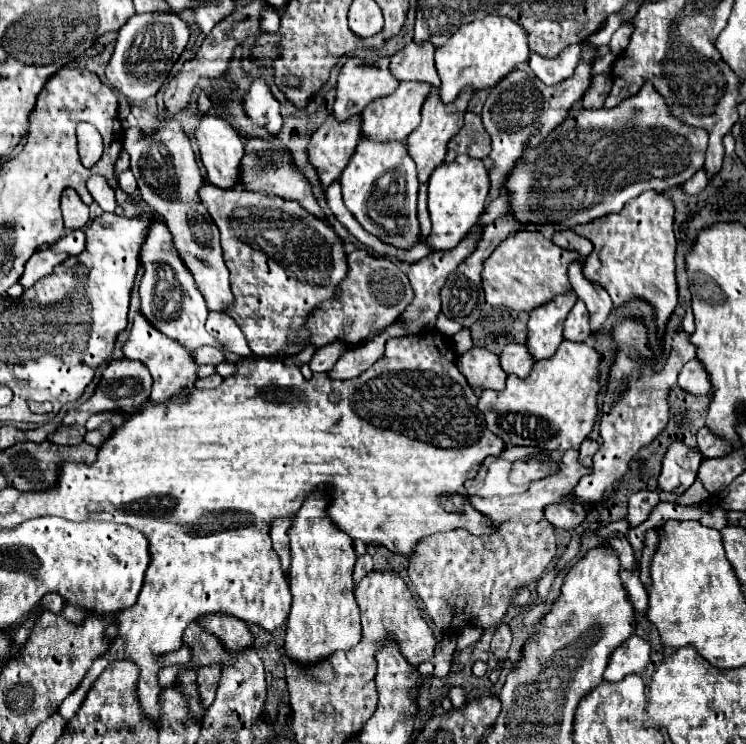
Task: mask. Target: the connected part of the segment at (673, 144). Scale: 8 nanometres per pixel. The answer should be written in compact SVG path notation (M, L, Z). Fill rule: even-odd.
M647 84L647 86L643 86L643 90L639 90L637 96L633 96L633 98L629 98L629 100L625 100L625 102L621 102L619 106L615 106L615 108L611 108L611 110L603 110L603 108L599 108L599 110L585 110L585 108L583 108L583 110L577 112L577 114L569 114L567 120L563 120L563 122L557 126L557 130L551 132L551 134L547 136L547 142L541 142L537 148L527 150L525 156L521 158L521 162L517 164L517 168L513 170L511 178L507 180L507 192L511 194L511 210L515 210L517 218L523 220L523 222L535 222L535 224L549 224L549 222L551 222L551 224L557 224L557 222L561 222L561 224L565 224L567 228L571 228L571 226L575 226L575 224L583 224L583 222L601 218L603 214L619 212L619 210L625 206L625 202L629 202L631 198L639 196L641 192L645 192L645 190L649 190L649 188L651 188L651 190L657 190L657 192L665 192L667 188L685 184L685 182L703 166L703 162L705 162L705 152L707 152L707 132L701 130L701 128L691 128L691 126L679 122L677 118L671 118L671 114L667 114L665 102L663 102L663 98L659 96L659 92L657 92L651 84Z

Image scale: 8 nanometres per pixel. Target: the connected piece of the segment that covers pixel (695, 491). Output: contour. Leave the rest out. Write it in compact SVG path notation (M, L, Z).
M697 479L691 487L680 495L672 492L659 492L661 502L672 502L680 505L698 504L704 501L708 496L709 493L704 489L702 483Z

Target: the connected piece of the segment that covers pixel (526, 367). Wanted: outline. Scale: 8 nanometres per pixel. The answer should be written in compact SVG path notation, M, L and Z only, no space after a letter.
M511 342L503 348L503 354L499 358L501 358L501 368L507 374L517 374L519 378L525 378L535 366L535 358L531 356L527 344Z

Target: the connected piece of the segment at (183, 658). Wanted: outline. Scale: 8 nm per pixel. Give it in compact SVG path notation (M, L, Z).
M181 646L181 648L175 652L161 655L158 658L158 661L164 666L179 666L179 664L185 664L185 662L189 662L189 660L191 660L191 656L189 656L189 654L191 654L191 652L189 652L189 648L187 648L187 646Z

